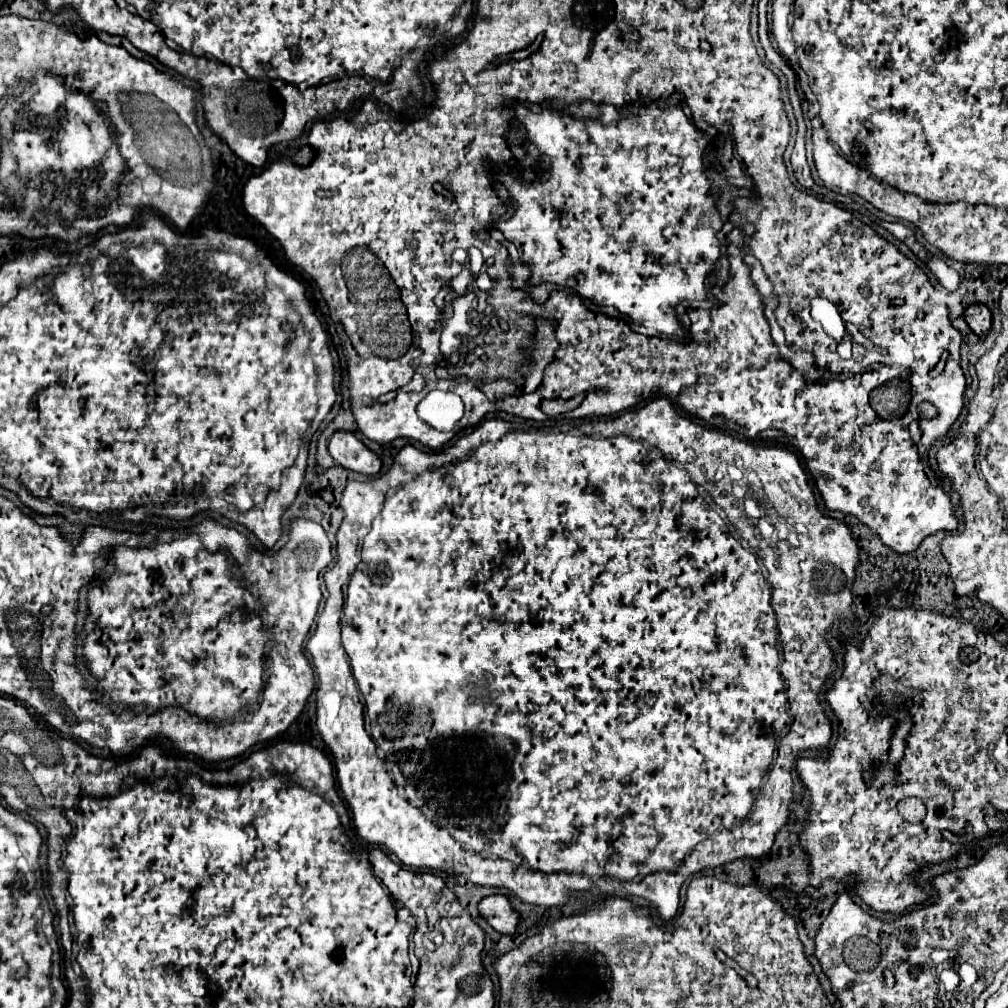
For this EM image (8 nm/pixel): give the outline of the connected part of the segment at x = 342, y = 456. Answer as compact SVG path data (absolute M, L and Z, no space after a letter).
M338 430L328 442L328 452L342 468L354 470L358 474L376 476L380 472L380 458L368 450L352 432Z

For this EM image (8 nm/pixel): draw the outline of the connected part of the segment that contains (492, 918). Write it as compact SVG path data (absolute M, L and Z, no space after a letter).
M504 894L486 896L478 904L478 912L500 934L512 934L518 926L518 914L512 910L512 906Z

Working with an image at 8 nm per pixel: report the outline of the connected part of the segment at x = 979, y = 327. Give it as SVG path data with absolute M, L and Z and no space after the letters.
M972 304L966 308L964 312L964 318L968 322L968 326L972 328L972 332L978 336L978 338L986 338L990 328L992 328L992 314L986 306L982 304Z

